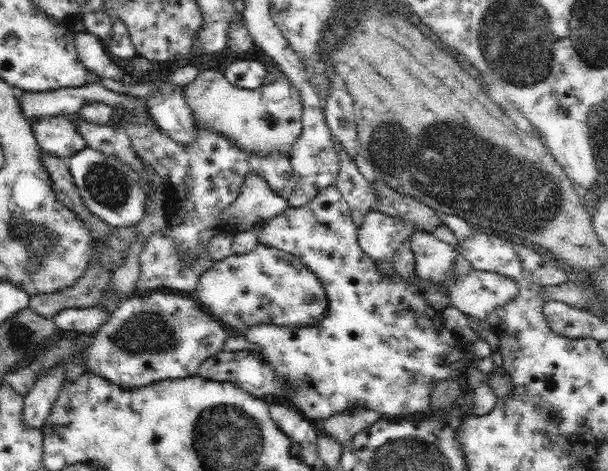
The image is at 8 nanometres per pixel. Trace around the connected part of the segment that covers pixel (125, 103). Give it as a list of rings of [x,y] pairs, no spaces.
[[[88,82],[86,85],[83,85],[83,87],[59,87],[59,89],[37,92],[23,91],[18,100],[23,115],[29,121],[33,121],[33,119],[43,119],[43,117],[53,117],[53,115],[69,116],[77,114],[78,111],[90,101],[103,102],[109,106],[113,106],[116,114],[119,114],[120,117],[124,117],[124,115],[128,114],[131,110],[135,110],[137,114],[143,114],[143,116],[151,118],[150,113],[148,113],[145,98],[137,98],[132,95],[113,92],[112,90],[105,88],[99,82]]]

